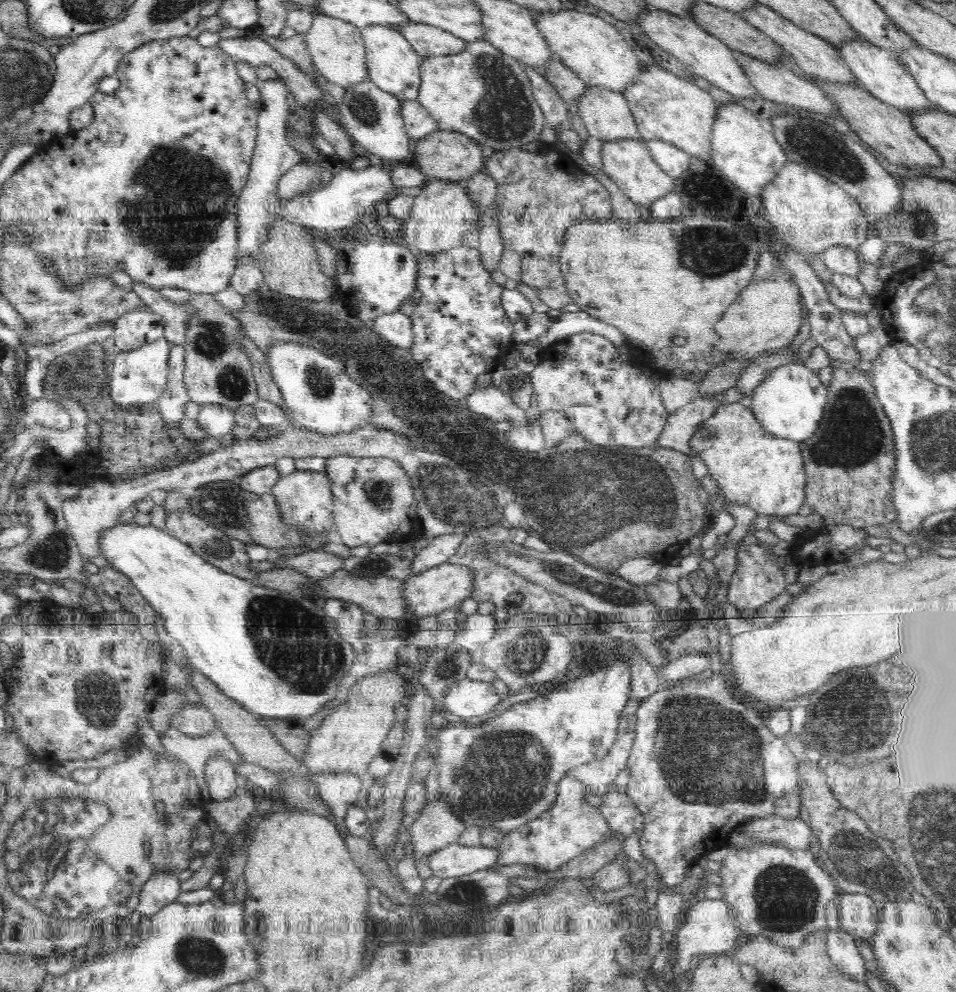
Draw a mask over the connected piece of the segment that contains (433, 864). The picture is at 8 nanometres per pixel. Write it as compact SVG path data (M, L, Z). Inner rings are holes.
M450 844L430 854L426 863L434 876L442 879L472 874L478 870L498 866L498 849L479 846Z

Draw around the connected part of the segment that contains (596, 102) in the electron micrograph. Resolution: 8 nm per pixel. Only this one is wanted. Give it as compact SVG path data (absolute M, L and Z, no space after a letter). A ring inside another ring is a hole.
M587 86L587 92L582 99L578 100L575 112L582 118L588 134L603 142L643 138L622 93L612 92L603 87Z

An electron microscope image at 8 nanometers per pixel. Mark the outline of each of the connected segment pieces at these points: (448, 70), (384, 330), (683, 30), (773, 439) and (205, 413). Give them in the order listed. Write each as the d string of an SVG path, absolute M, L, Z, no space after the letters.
M485 40L468 43L464 51L458 54L424 60L420 66L421 86L417 101L437 120L440 130L460 131L476 140L481 147L488 146L495 152L520 149L522 144L541 140L545 116L534 99L531 81L522 63Z
M400 311L382 314L372 322L371 328L396 346L405 349L412 346L414 331L412 331L411 318Z
M648 6L639 17L638 25L640 25L641 31L665 52L672 54L680 62L690 67L694 74L698 74L700 78L707 81L714 92L719 91L724 96L735 100L756 98L759 95L744 73L744 69L736 62L733 51L718 38L707 34L698 27L691 17L672 15L666 10Z
M724 403L704 420L690 438L695 450L729 503L752 508L758 515L798 515L805 503L803 456L796 441L765 432L750 406Z
M221 404L201 405L196 422L210 438L220 439L232 432L236 412Z

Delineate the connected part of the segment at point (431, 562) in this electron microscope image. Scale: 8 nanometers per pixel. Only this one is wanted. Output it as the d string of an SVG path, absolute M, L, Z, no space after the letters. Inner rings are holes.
M466 534L443 535L434 538L427 548L418 550L412 563L411 576L447 563L465 540Z

